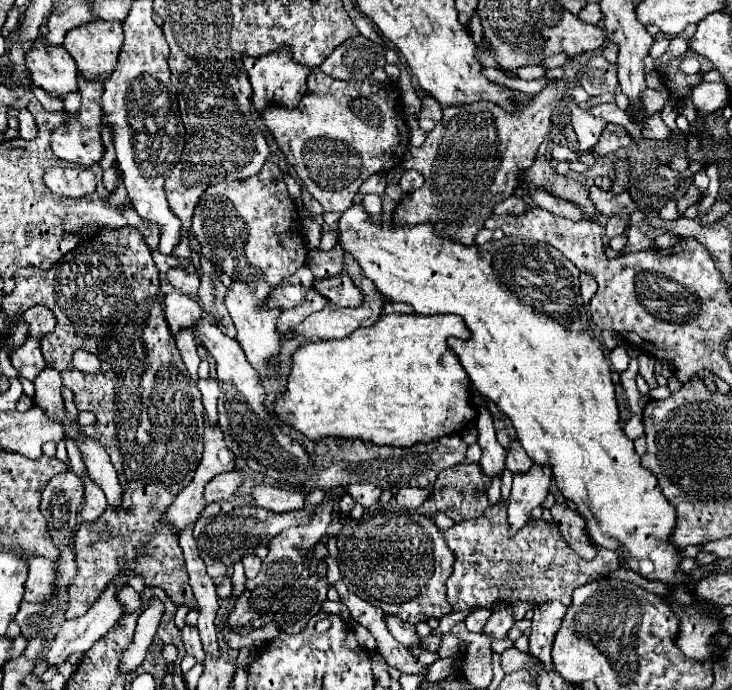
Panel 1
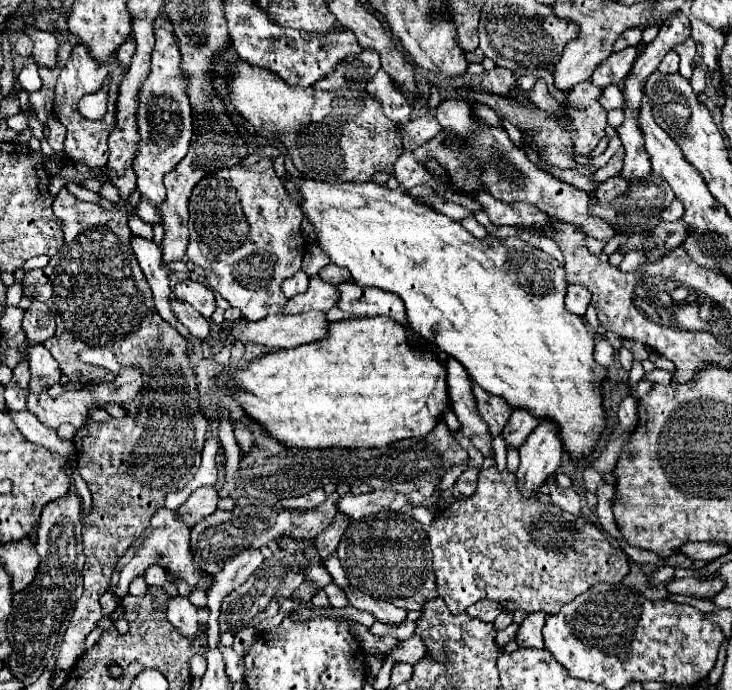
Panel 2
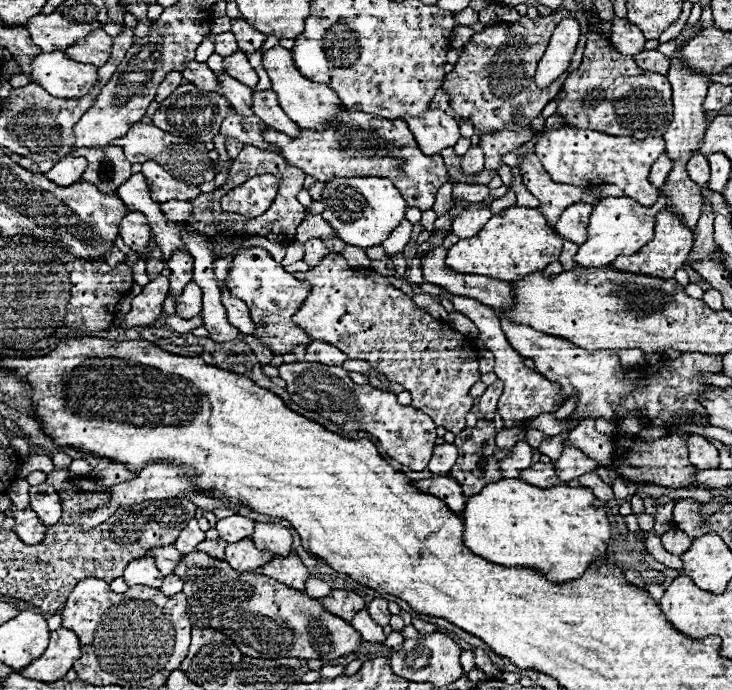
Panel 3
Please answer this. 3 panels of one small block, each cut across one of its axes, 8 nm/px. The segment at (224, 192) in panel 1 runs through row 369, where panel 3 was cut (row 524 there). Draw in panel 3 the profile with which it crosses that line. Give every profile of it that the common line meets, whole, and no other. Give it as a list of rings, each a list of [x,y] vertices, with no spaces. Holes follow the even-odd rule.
[[[256,522],[250,538],[258,550],[268,550],[268,552],[278,554],[278,556],[288,554],[292,550],[292,534],[288,528],[284,528],[280,524]]]

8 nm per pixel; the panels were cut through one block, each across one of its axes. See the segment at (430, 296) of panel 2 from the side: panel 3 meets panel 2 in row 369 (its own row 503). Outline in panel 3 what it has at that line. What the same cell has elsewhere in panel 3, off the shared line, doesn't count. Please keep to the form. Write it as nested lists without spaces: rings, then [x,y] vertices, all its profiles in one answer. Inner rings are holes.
[[[502,478],[498,482],[486,484],[476,496],[466,500],[462,512],[464,520],[464,544],[478,556],[502,564],[506,568],[524,566],[542,570],[552,582],[568,582],[580,578],[594,558],[604,556],[610,540],[610,522],[604,510],[604,504],[594,498],[592,490],[570,488],[570,486],[552,486],[538,488],[520,478]]]

